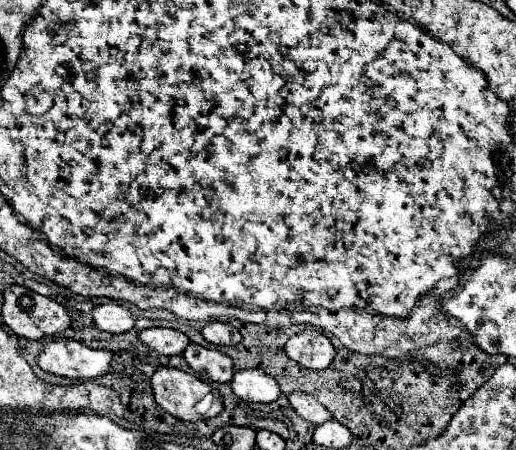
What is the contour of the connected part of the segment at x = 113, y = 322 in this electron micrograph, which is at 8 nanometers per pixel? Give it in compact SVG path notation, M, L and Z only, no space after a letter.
M119 303L97 305L91 315L93 315L95 327L107 333L125 333L125 331L131 331L135 325L129 309Z

